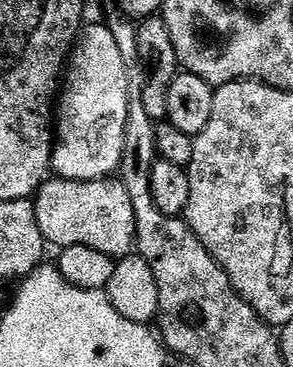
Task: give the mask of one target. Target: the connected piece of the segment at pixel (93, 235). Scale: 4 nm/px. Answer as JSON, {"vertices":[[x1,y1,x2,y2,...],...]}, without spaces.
{"vertices":[[51,178,39,187,33,199,37,214,37,226,41,226,41,234,48,245,56,244,56,249,59,250,69,246,89,246,92,250,101,250,101,254,112,258,132,255,135,248,133,198,129,198,129,190,125,190,122,179,61,180]]}

